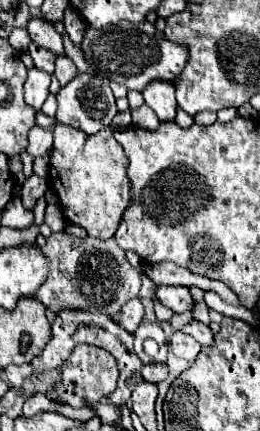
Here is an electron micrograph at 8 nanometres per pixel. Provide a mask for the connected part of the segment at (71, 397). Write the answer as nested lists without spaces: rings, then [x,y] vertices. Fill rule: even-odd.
[[[76,344],[76,348],[68,356],[68,360],[60,372],[60,384],[54,386],[54,394],[66,406],[92,408],[98,402],[106,400],[116,390],[118,376],[120,376],[118,362],[110,352],[106,352],[100,346],[92,346],[92,344]]]

